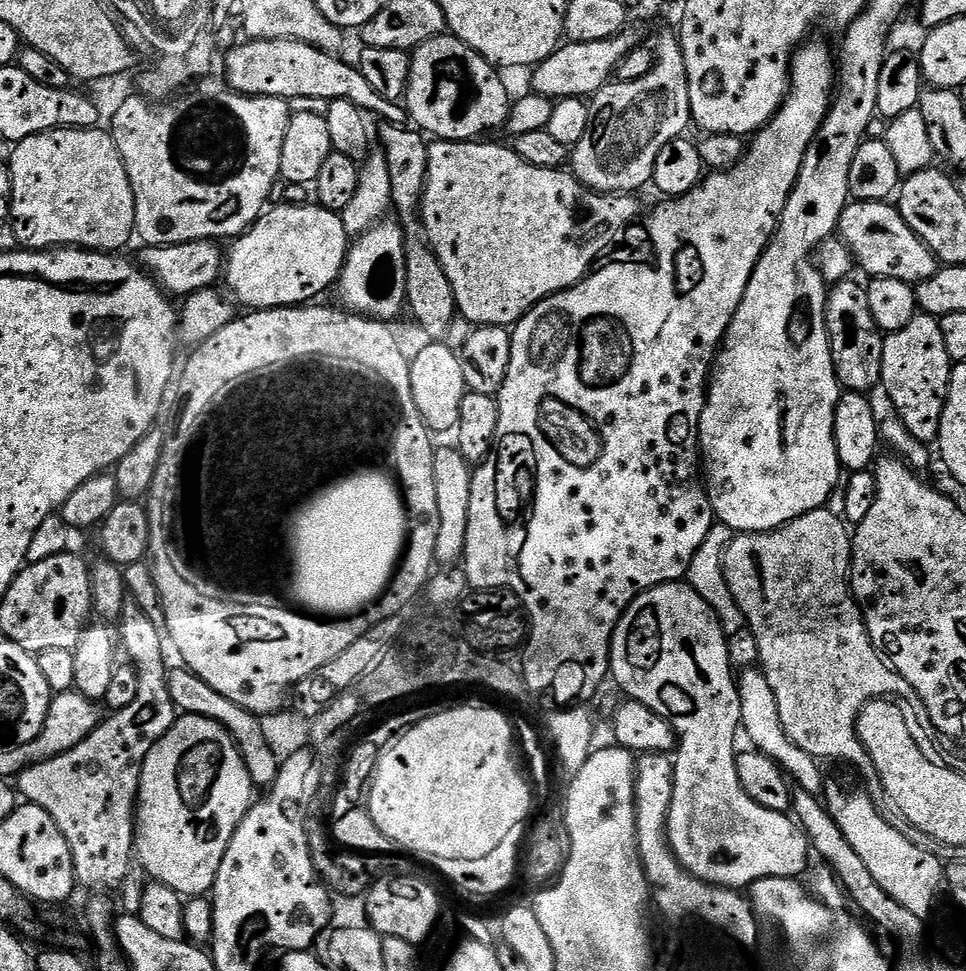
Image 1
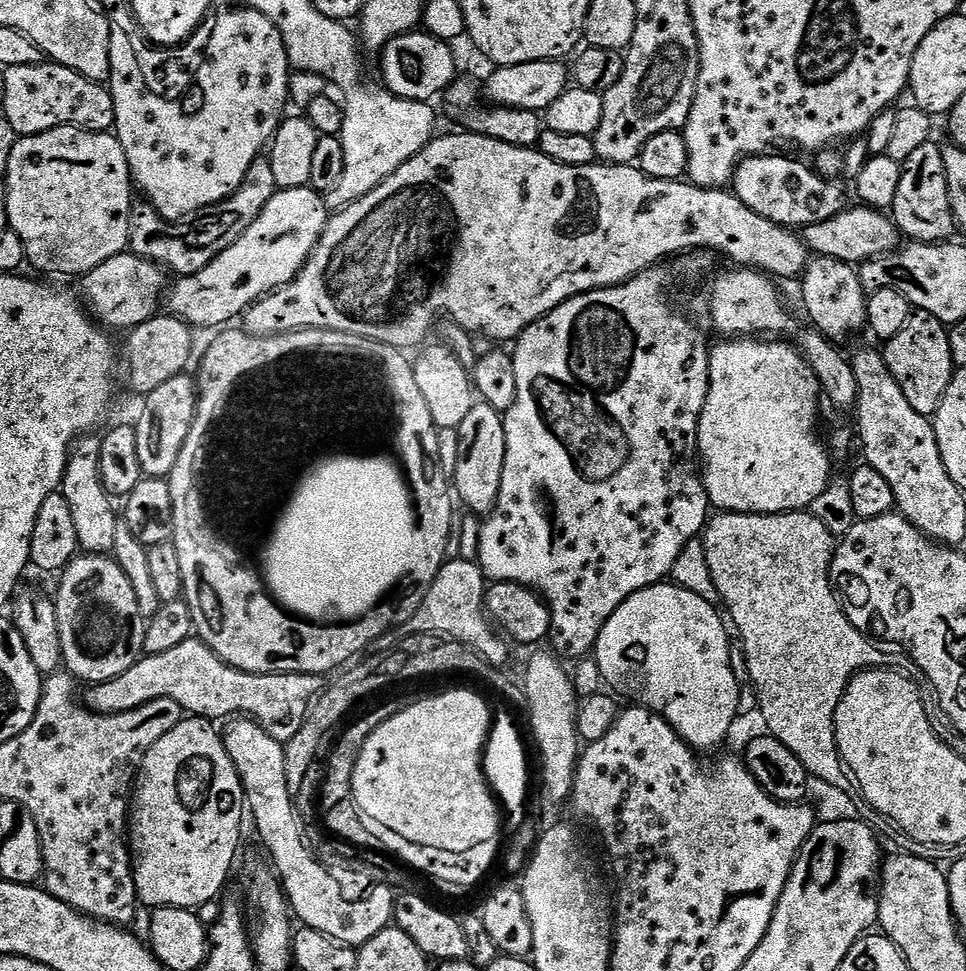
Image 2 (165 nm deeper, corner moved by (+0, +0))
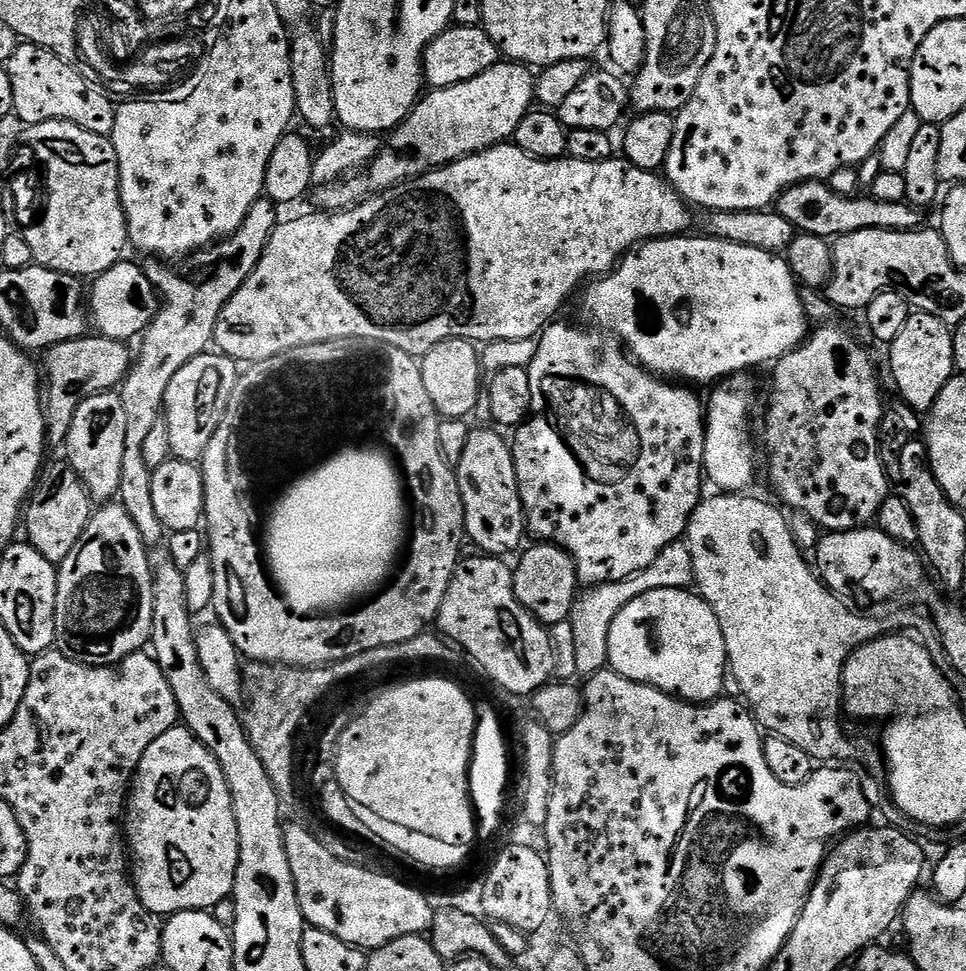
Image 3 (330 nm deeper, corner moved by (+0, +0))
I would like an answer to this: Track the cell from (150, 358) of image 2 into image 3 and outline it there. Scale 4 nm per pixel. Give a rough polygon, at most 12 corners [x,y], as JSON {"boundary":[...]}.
{"boundary":[[99,334],[43,353],[49,445],[63,445],[78,406],[119,389],[134,352]]}

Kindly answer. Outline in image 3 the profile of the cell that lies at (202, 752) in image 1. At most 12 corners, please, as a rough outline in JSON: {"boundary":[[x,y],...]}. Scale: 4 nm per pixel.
{"boundary":[[188,727],[132,777],[126,847],[157,918],[231,897],[220,763]]}

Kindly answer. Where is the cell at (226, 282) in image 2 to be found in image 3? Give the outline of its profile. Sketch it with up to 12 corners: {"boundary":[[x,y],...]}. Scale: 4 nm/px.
{"boundary":[[125,258],[91,281],[91,323],[135,341],[162,307]]}

